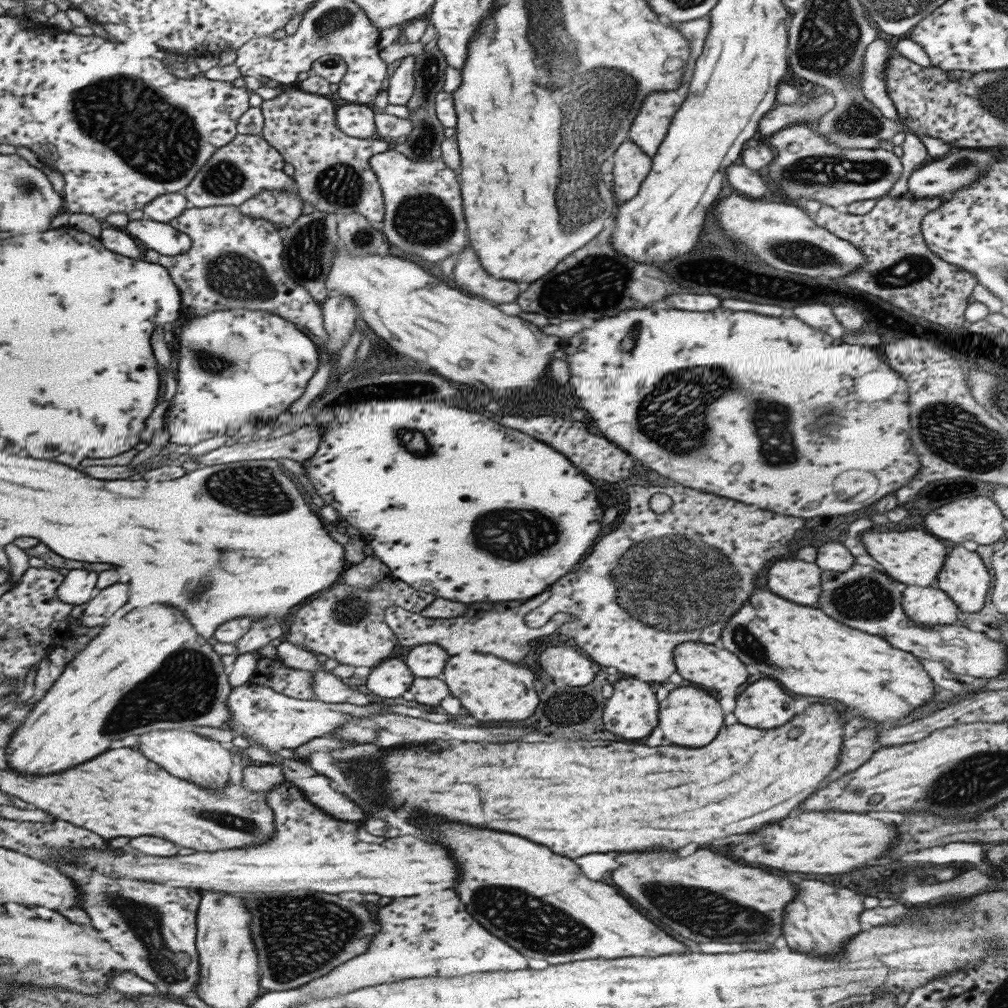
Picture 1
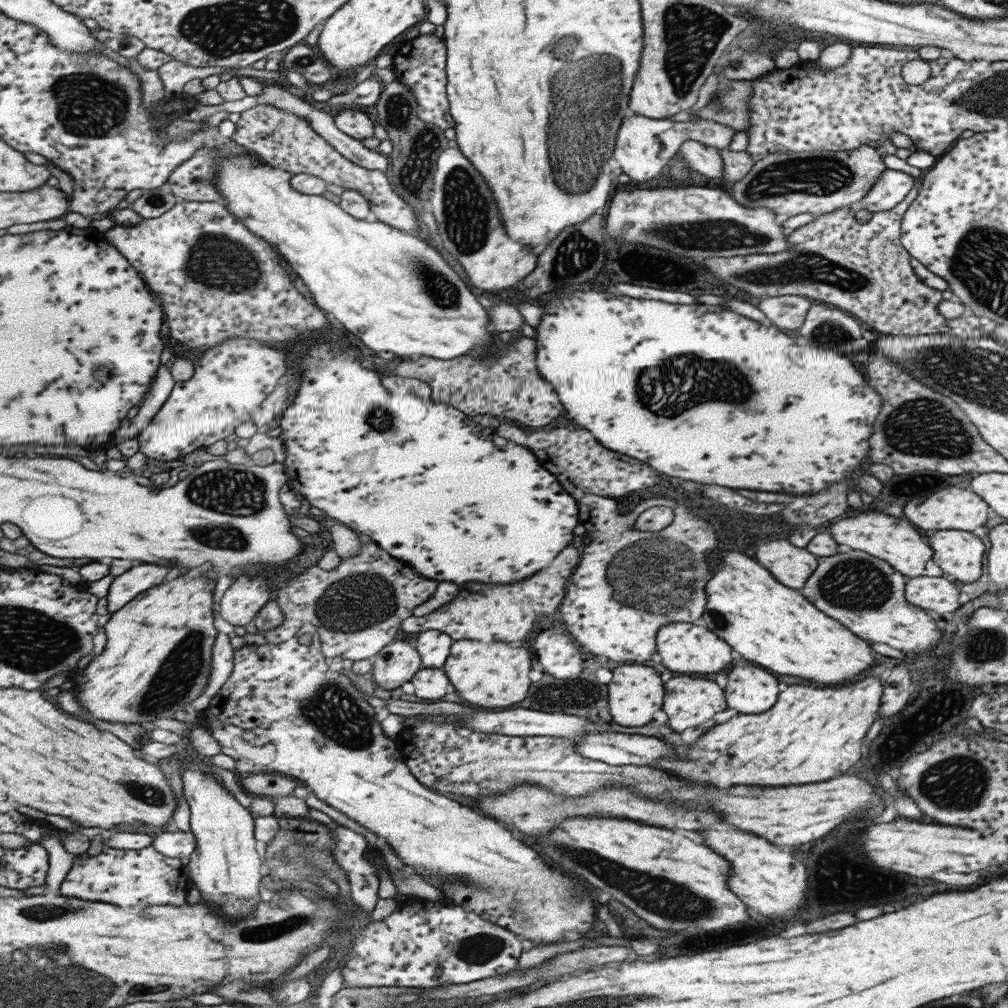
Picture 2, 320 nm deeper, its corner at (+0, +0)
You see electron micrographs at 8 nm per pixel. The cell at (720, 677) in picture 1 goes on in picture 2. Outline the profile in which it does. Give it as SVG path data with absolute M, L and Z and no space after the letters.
M670 622L663 624L656 634L656 652L661 658L661 668L669 668L673 672L683 672L683 674L706 674L716 673L729 666L731 662L731 648L725 644L724 640L719 640L713 632L706 627L693 625L692 623Z

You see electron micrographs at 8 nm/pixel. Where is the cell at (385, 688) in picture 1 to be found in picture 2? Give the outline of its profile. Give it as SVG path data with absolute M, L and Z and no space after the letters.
M405 641L386 644L372 658L372 676L382 689L391 690L407 682L420 668L419 653Z

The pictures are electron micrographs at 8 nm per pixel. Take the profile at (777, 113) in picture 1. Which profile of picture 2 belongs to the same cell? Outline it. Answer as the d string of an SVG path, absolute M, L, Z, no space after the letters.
M628 113L616 132L612 157L617 161L623 174L627 174L630 179L637 180L637 182L645 182L645 180L663 173L668 160L678 152L683 141L697 141L717 150L727 149L731 137L737 131L741 130L733 130L712 120L699 119L693 123L690 120L675 122L670 118L657 120Z

